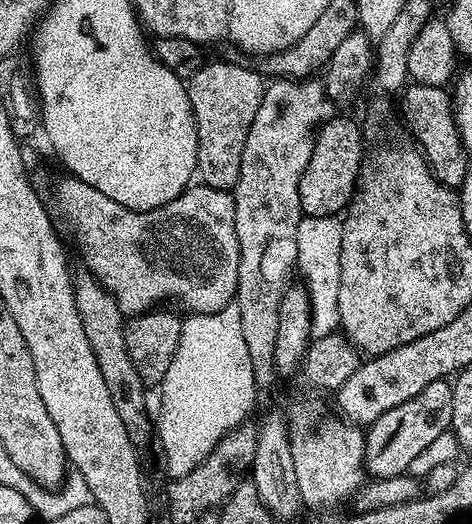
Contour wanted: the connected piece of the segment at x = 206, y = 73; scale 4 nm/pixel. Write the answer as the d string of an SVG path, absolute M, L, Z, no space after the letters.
M208 61L187 79L186 86L198 133L196 169L199 182L205 187L232 191L238 185L238 173L242 169L246 133L250 133L250 125L254 125L258 105L262 105L265 80L259 71L244 63Z

